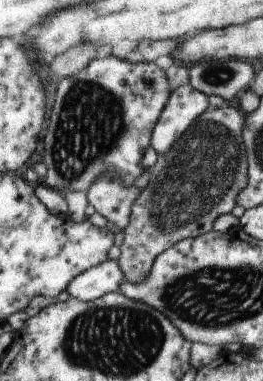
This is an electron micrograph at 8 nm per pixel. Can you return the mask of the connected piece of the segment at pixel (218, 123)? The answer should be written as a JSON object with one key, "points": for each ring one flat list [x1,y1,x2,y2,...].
{"points":[[226,104,218,108,208,107,198,115,198,117,190,123,188,129,176,139,176,143,168,149,168,153,156,155,157,158,154,165,145,169,147,185,144,189,139,191,136,199,134,199,132,205,130,205,128,225,123,229,122,244,119,247,120,256,118,257,117,264,118,267,120,267,120,271,124,273,124,281,128,281,128,283,142,283,142,281,146,279,146,275,148,275,148,271,150,271,152,263,154,263,159,253,170,249,170,247,174,247,177,241,182,241,186,238,194,238,205,234,207,231,210,232,212,230,212,224,219,215,230,214,232,207,235,205,235,197,240,193,240,190,244,189,244,185,246,185,246,149,244,149,244,145,242,145,242,127,244,127,244,118,236,109]]}

